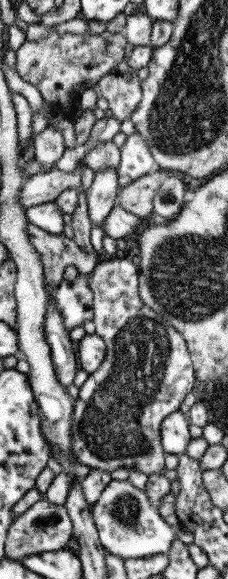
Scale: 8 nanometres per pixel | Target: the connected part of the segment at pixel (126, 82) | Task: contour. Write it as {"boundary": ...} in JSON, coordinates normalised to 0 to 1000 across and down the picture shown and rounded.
{"boundary":[[[544,104],[452,130],[408,155],[439,171],[469,176],[491,202],[526,212],[570,206],[570,195],[588,192],[618,169],[601,121],[579,119]]]}

